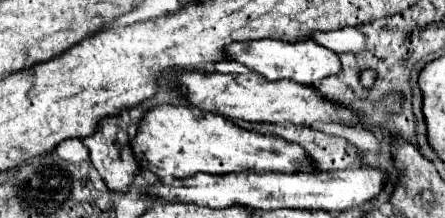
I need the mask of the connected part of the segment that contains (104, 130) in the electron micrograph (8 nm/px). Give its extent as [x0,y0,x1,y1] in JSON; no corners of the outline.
[82,115,138,191]

